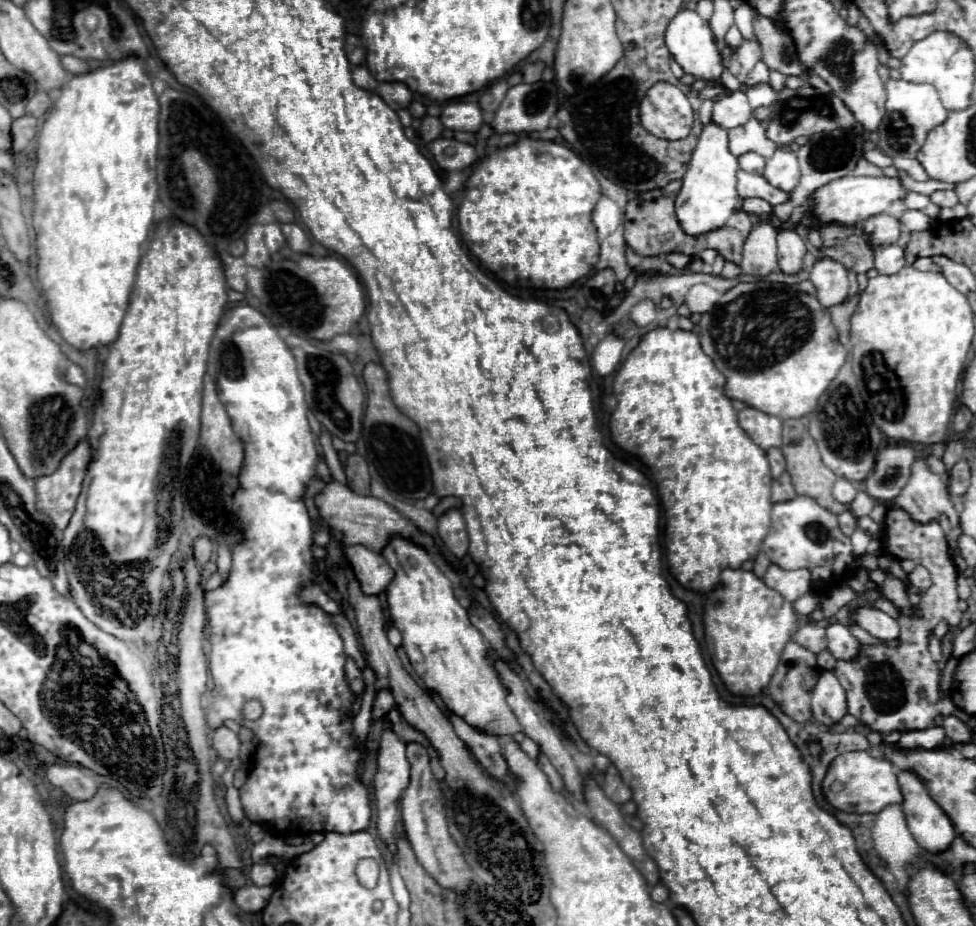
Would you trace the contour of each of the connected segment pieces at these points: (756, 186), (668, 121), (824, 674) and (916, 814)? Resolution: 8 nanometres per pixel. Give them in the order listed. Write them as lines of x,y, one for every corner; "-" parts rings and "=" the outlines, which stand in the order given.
739,170
739,172
737,172
737,178
739,178
737,190
739,190
739,196
741,196
741,198
757,196
757,198
767,200
771,206
789,202
789,194
787,194
785,190
779,190
779,188
771,186
771,184
769,184
763,176
759,176
759,174
747,174
747,172
=
657,82
641,100
641,126
657,138
687,138
693,120
695,116
689,100
669,82
=
821,670
819,682
813,690
811,710
813,710
813,716
825,726
839,722
847,714
845,690
833,670
=
899,772
899,786
903,792
903,812
907,818
907,826
911,830
911,834
915,836
915,840
919,842
919,846
929,852
929,854
941,854
943,850
947,850
947,846
951,846
951,842
955,840
955,828
951,824
951,820
947,818
947,814
935,804
935,800
927,794
923,782
913,774
913,772

